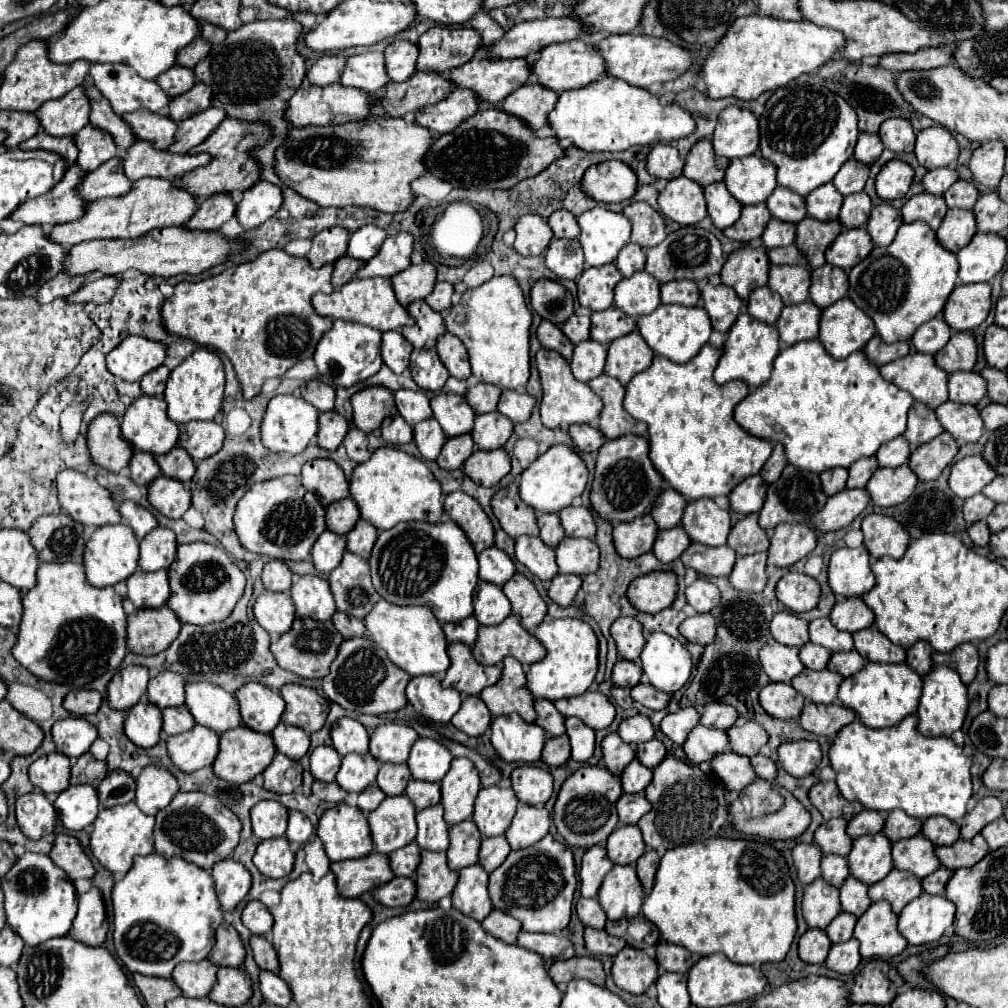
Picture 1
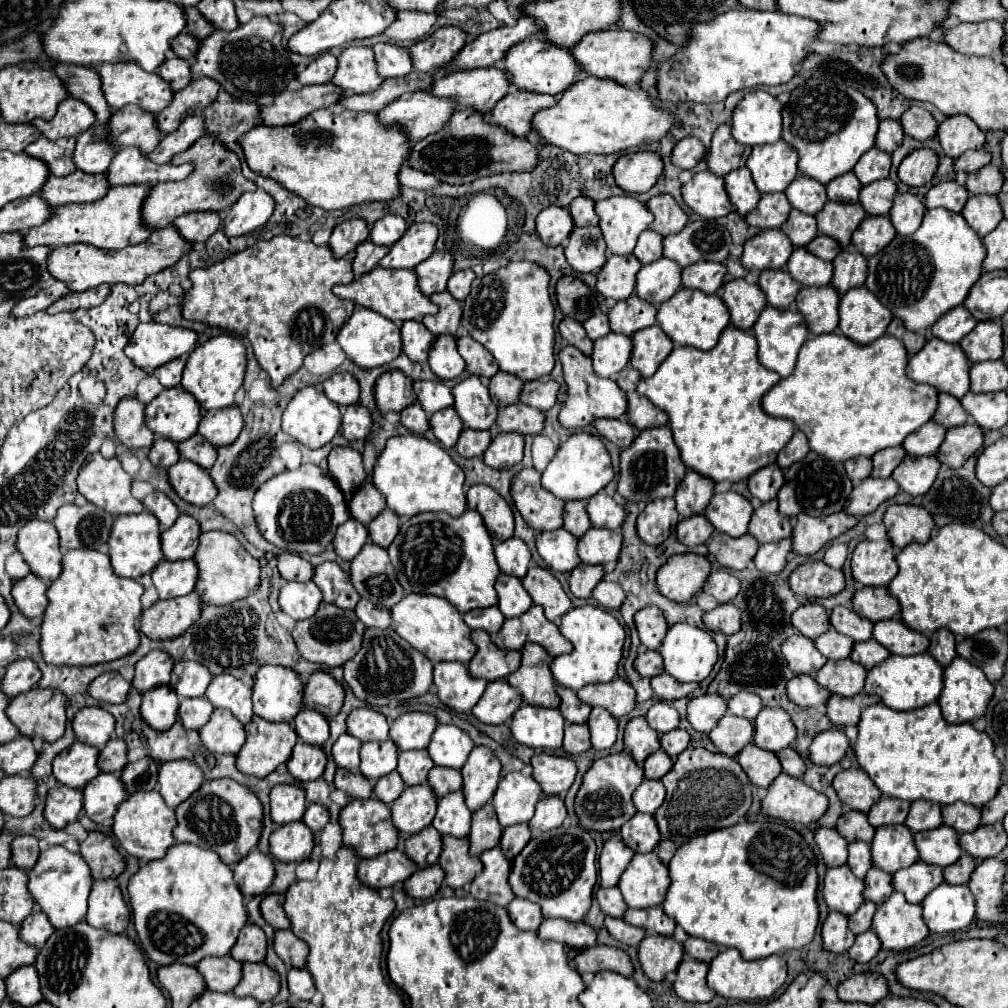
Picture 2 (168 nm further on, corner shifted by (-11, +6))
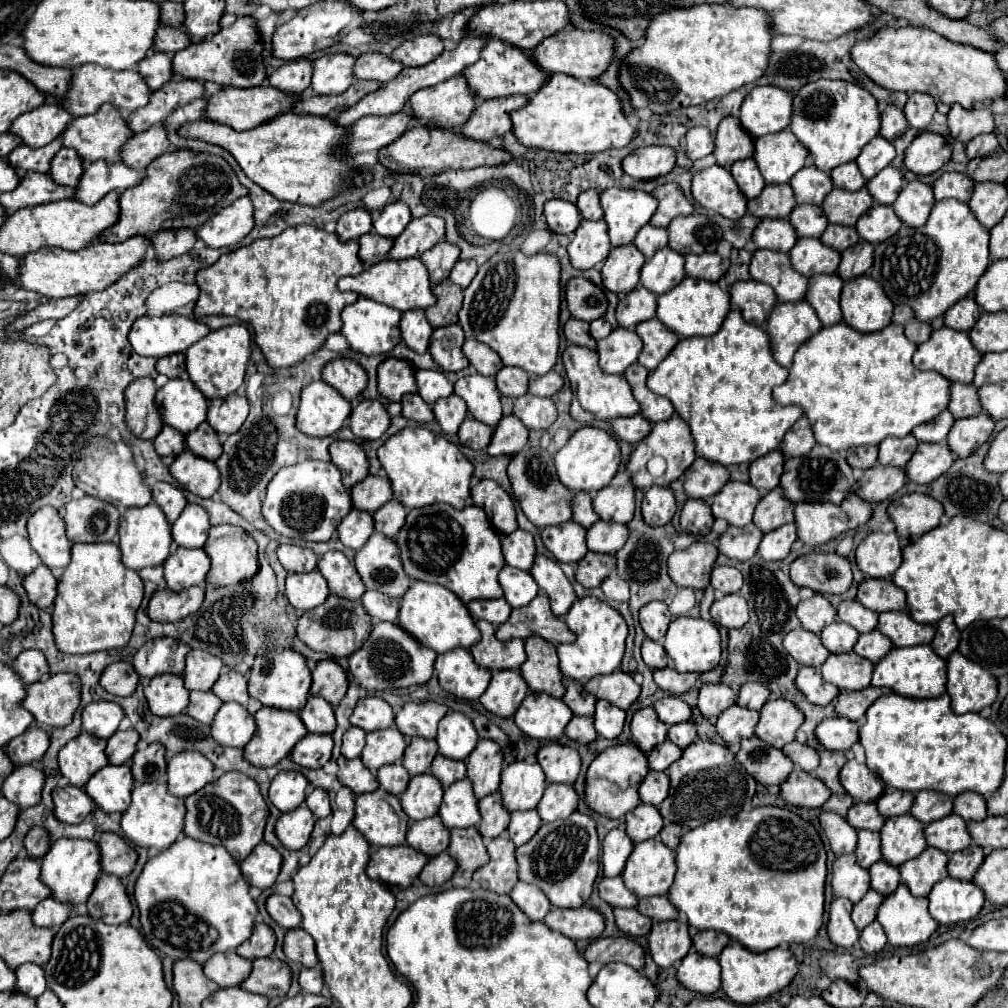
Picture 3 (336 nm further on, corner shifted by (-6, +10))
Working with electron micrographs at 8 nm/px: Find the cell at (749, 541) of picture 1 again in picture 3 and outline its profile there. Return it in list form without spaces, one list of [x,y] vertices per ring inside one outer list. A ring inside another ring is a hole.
[[[781,487],[769,491],[757,505],[753,523],[759,525],[763,533],[769,533],[785,523],[793,521],[793,503],[783,495]]]

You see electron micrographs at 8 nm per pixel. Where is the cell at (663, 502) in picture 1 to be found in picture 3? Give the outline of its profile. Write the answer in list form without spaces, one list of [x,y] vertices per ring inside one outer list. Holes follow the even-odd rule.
[[[697,457],[685,473],[685,491],[689,497],[709,499],[719,493],[727,481],[729,471],[725,465],[715,465],[713,461],[703,461],[703,457]]]

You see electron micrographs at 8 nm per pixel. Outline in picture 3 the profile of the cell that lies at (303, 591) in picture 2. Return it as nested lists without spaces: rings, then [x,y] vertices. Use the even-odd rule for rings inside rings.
[[[317,569],[311,573],[291,573],[287,577],[285,595],[295,609],[309,611],[323,605],[329,597],[329,585]]]

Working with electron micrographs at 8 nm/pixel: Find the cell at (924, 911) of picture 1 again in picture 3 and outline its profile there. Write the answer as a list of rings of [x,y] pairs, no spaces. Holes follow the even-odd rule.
[[[945,877],[929,893],[929,911],[941,925],[957,925],[977,917],[985,903],[985,893],[973,883]]]

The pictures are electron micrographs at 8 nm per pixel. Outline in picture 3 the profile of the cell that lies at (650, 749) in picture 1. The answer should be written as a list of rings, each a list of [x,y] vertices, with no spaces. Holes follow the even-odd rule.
[[[691,721],[671,725],[671,727],[669,727],[669,739],[675,741],[675,745],[679,745],[681,749],[685,749],[687,745],[691,745],[691,743],[697,739],[695,725],[693,725]]]

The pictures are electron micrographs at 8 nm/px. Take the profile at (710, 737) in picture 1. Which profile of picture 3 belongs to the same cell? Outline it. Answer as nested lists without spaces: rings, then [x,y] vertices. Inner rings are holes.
[[[739,705],[725,709],[717,719],[717,733],[725,743],[739,743],[755,735],[755,725],[759,721],[759,711],[751,711]]]

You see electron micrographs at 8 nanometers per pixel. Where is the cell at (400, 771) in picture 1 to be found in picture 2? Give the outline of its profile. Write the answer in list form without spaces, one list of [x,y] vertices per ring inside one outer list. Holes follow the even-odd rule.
[[[402,751],[398,755],[396,771],[404,779],[406,785],[420,785],[426,783],[428,771],[432,769],[432,761],[428,761],[428,751]]]

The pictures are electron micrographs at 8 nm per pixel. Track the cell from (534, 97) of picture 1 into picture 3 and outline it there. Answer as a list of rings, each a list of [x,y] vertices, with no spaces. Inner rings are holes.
[[[523,95],[479,101],[471,117],[457,129],[457,133],[475,141],[489,141],[491,137],[501,137],[503,133],[511,131],[511,119],[509,119],[511,109],[519,109],[523,101],[527,101],[527,97]]]

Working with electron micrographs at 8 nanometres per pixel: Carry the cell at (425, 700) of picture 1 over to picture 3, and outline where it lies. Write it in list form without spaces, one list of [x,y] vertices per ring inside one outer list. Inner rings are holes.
[[[463,647],[437,655],[435,673],[447,693],[467,701],[479,699],[491,681],[491,671],[477,665],[469,649]]]

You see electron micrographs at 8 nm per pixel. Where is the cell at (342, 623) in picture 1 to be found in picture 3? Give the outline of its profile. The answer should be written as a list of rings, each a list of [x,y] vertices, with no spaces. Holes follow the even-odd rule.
[[[365,591],[365,595],[361,597],[367,613],[377,619],[377,621],[397,621],[399,615],[399,603],[391,597],[387,597],[385,593],[377,593],[377,591]]]

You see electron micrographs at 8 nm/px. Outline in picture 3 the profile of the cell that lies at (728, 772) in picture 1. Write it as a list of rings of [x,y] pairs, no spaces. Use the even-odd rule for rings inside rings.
[[[759,737],[741,741],[737,761],[761,785],[781,785],[795,769],[795,763],[789,757],[785,757],[781,749],[767,745]]]

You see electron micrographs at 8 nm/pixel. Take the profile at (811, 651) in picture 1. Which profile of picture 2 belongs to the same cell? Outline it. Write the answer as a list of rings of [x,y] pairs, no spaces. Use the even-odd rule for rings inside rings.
[[[834,629],[826,631],[824,635],[820,635],[816,641],[816,649],[826,657],[826,659],[846,659],[852,651],[854,641],[850,637],[842,637],[840,633],[836,633]]]

